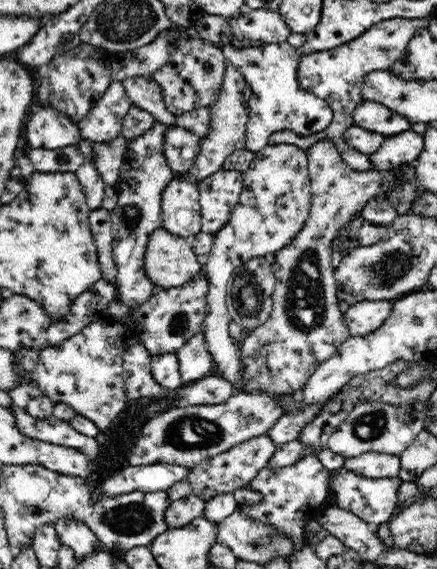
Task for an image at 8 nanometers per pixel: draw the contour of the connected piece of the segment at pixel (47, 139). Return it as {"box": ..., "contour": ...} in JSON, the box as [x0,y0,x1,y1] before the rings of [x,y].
{"box":[24,104,82,150],"contour":[[[49,104],[30,118],[24,136],[32,149],[48,150],[77,145],[82,138],[79,126]]]}

